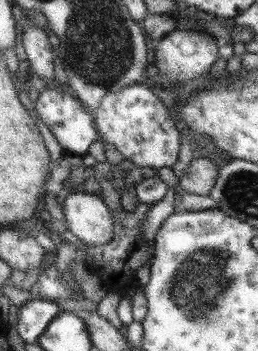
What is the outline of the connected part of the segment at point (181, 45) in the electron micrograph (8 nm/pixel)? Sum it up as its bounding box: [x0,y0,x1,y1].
[154,30,220,82]

